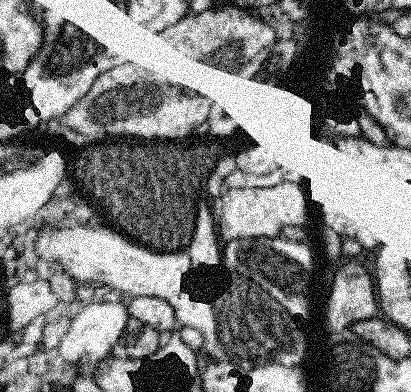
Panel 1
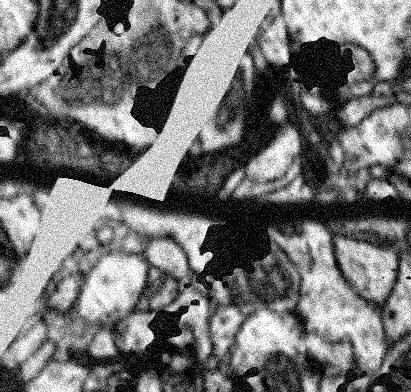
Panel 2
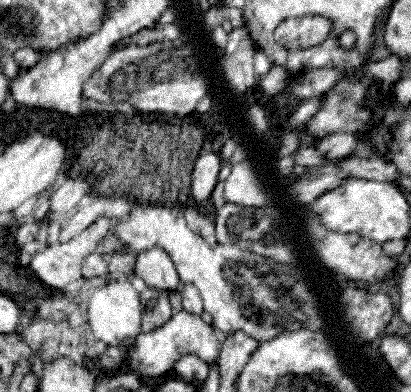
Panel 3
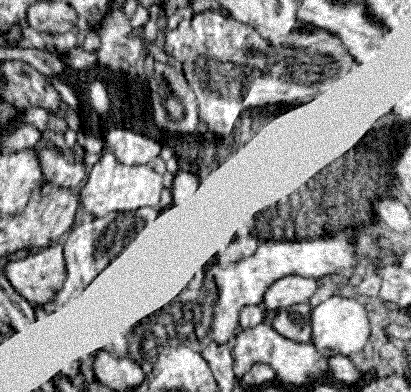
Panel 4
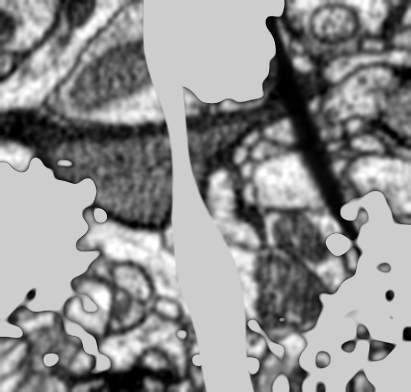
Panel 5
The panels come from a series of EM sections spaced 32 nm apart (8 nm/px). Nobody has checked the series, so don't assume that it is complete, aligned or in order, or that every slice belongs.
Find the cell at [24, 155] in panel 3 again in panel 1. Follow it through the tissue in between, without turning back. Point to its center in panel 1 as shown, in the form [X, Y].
[15, 183]

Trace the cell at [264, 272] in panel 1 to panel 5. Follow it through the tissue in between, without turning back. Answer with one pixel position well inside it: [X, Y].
[319, 244]

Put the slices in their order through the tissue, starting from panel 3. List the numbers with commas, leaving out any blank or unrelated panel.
3, 4, 5, 2, 1

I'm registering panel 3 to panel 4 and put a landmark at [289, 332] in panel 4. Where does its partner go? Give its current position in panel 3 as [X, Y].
[159, 319]

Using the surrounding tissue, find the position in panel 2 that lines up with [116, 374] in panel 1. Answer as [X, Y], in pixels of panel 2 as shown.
[135, 327]

